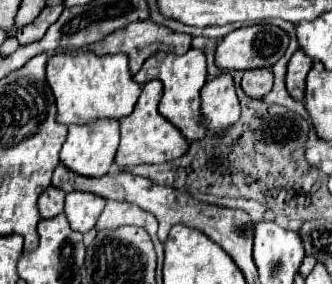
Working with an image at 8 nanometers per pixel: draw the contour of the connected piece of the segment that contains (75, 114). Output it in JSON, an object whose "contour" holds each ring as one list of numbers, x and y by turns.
{"contour":[[125,54,51,56,47,64,47,82,57,100,57,122,65,126,93,124,101,118,119,120,129,116,141,94,141,86,133,82,129,74,129,60]]}

